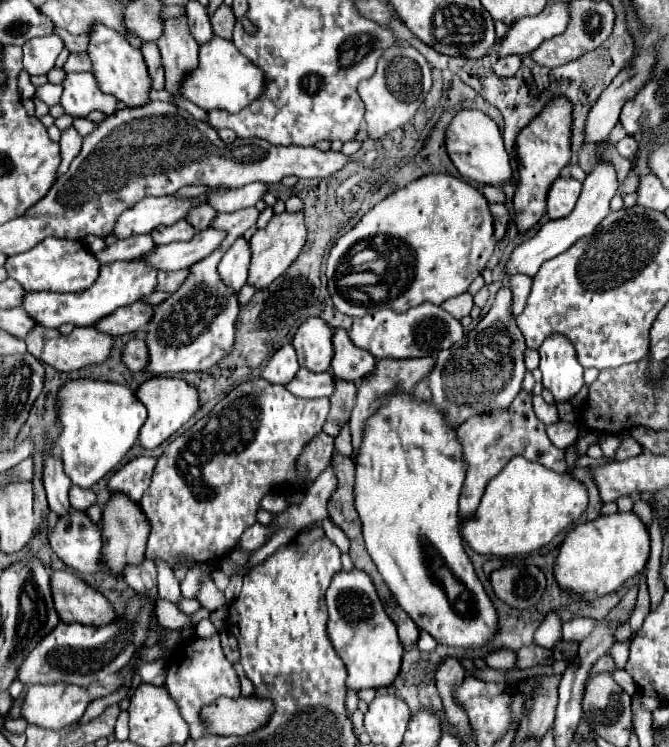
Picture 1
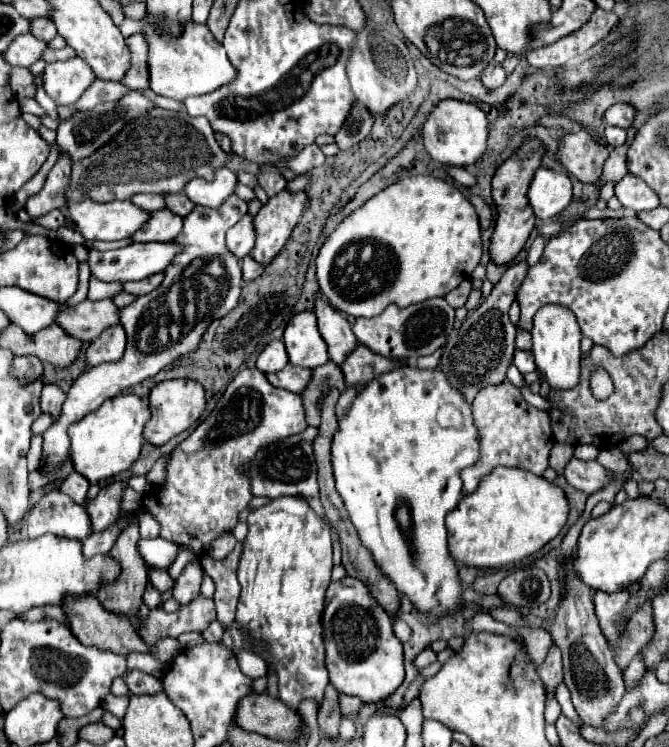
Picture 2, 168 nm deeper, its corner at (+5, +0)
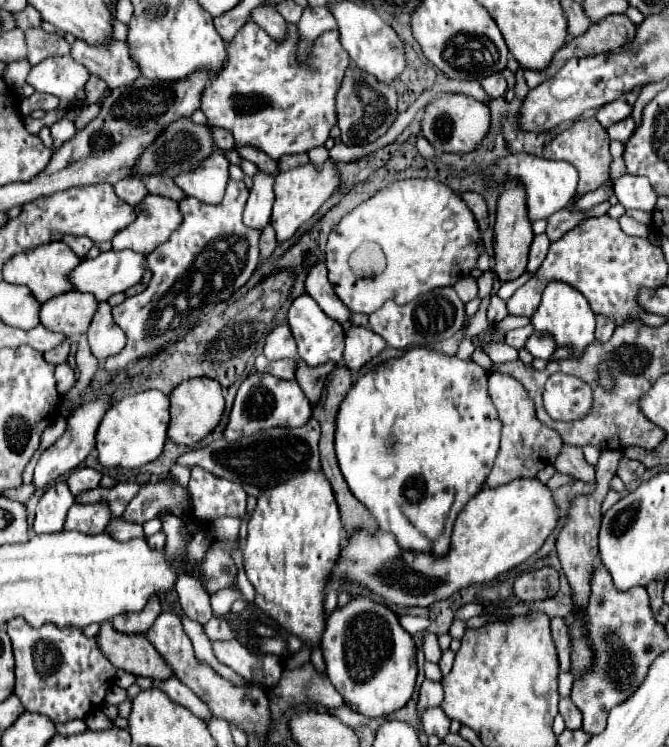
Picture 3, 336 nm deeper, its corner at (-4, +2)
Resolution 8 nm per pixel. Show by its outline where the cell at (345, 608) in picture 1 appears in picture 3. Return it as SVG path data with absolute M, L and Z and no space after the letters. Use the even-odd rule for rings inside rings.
M355 596L329 614L321 650L327 664L327 678L343 696L345 704L369 718L399 710L415 690L415 642L399 624L399 616L369 596Z

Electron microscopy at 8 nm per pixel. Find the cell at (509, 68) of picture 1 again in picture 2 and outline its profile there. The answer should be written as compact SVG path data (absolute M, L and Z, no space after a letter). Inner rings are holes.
M488 66L482 76L480 76L482 84L488 88L488 90L494 90L494 88L500 88L506 80L506 72L502 66Z

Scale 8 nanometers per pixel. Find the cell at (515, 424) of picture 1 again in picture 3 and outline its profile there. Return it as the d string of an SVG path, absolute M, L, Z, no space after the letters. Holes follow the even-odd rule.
M491 374L489 396L497 408L497 418L501 418L503 432L501 432L501 446L495 458L495 466L489 472L489 478L485 480L485 488L497 488L519 476L533 478L547 464L553 464L557 454L561 452L561 444L563 444L561 436L557 434L557 430L537 420L533 402L527 390L521 386L521 382L517 382L517 378L509 374Z

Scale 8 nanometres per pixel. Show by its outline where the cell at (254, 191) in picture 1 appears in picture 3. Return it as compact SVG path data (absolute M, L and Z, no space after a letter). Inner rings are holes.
M213 154L195 172L179 174L175 182L187 196L207 204L219 204L229 182L229 160L225 154Z

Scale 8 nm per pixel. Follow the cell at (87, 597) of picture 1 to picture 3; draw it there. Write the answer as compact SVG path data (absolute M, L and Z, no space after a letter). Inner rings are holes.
M101 622L97 646L109 658L109 662L113 662L113 666L125 672L149 676L157 682L173 676L171 666L167 668L167 662L147 642L145 634L121 634L113 630L111 622Z

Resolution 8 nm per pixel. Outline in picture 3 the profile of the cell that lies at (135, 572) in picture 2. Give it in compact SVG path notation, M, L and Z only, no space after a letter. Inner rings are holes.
M153 596L145 604L145 610L137 612L137 614L119 614L117 618L111 620L111 624L115 626L115 630L125 632L125 634L143 634L155 622L155 618L159 616L159 612L161 612L159 598Z

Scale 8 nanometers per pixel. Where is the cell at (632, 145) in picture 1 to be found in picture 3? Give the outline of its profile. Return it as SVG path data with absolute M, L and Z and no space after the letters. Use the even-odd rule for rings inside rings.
M625 118L623 122L613 124L613 126L607 130L607 134L609 134L609 138L611 138L611 140L627 142L627 140L629 140L629 136L633 134L633 130L635 130L635 122L633 122L633 118Z

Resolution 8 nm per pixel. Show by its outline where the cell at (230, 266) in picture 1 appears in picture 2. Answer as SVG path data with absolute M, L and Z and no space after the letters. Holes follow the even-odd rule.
M246 214L238 224L234 224L230 230L228 230L228 248L232 252L236 252L236 256L244 258L246 254L252 252L254 248L254 242L256 242L256 232L254 232L254 224L252 224L252 216Z

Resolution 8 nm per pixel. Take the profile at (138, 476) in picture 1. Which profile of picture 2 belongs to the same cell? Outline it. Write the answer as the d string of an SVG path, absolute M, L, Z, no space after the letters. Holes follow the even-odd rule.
M112 482L104 486L96 498L86 500L84 508L92 522L92 532L100 532L120 516L120 494L124 490L122 482Z

